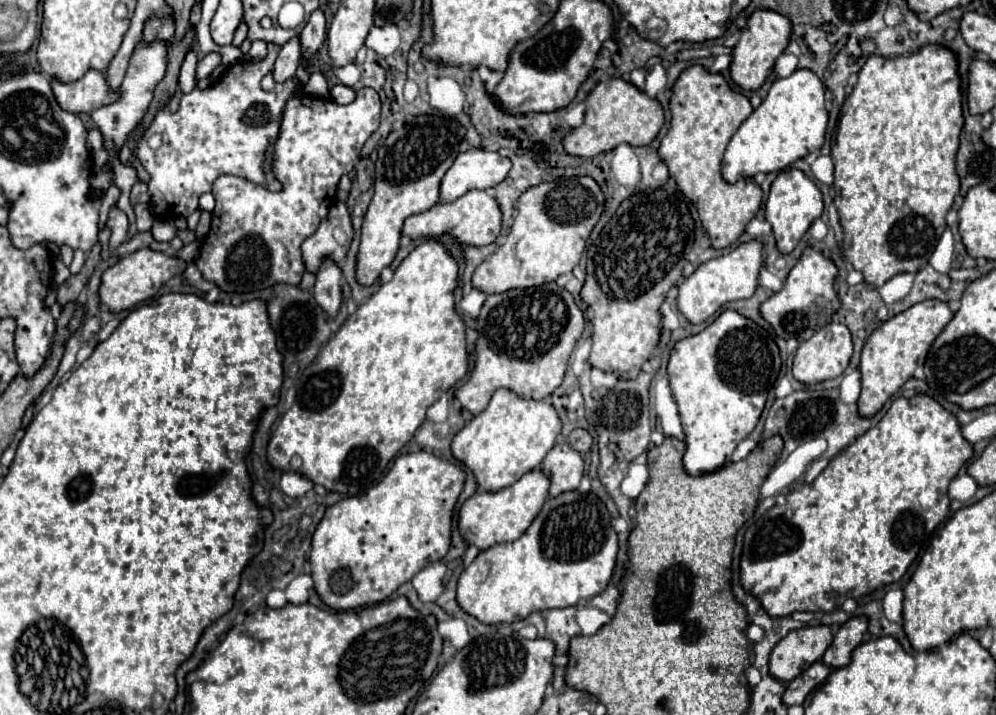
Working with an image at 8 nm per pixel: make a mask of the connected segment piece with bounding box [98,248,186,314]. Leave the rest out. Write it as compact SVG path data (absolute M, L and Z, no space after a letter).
M142 248L136 250L134 254L118 260L114 266L110 266L104 274L102 274L102 282L100 282L100 302L114 314L128 310L152 296L158 294L158 290L174 276L178 276L182 272L182 268L186 268L186 262L174 256L164 256L162 252L154 252L150 248Z

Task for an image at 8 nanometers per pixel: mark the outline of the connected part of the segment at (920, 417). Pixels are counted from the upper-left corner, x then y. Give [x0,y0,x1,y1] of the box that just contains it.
[740,394,972,618]

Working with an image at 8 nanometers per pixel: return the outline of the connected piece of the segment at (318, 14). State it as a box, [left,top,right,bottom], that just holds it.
[300,10,326,60]

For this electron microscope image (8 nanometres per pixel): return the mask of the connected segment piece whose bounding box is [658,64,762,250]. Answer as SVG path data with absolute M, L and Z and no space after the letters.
M696 64L686 68L674 82L670 110L670 130L662 138L658 156L668 166L670 178L674 178L680 192L698 208L698 216L712 248L728 248L740 238L746 224L756 216L762 204L762 190L754 180L726 184L720 174L728 140L752 114L752 106L744 94L738 94L728 86L722 74L710 74Z

